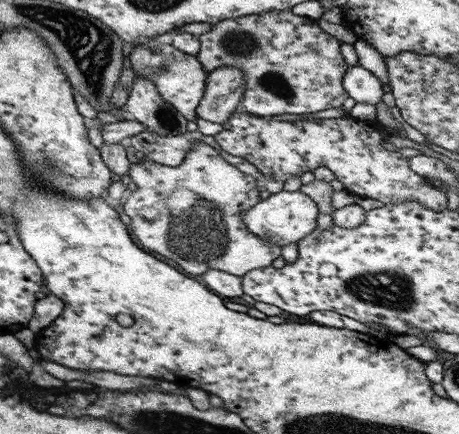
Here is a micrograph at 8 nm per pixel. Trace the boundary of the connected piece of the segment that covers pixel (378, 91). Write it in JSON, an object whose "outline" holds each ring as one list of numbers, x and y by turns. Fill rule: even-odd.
{"outline":[[358,64,346,67,341,86,347,97,354,99,356,103,368,103,368,105,376,105,385,90,377,77]]}

